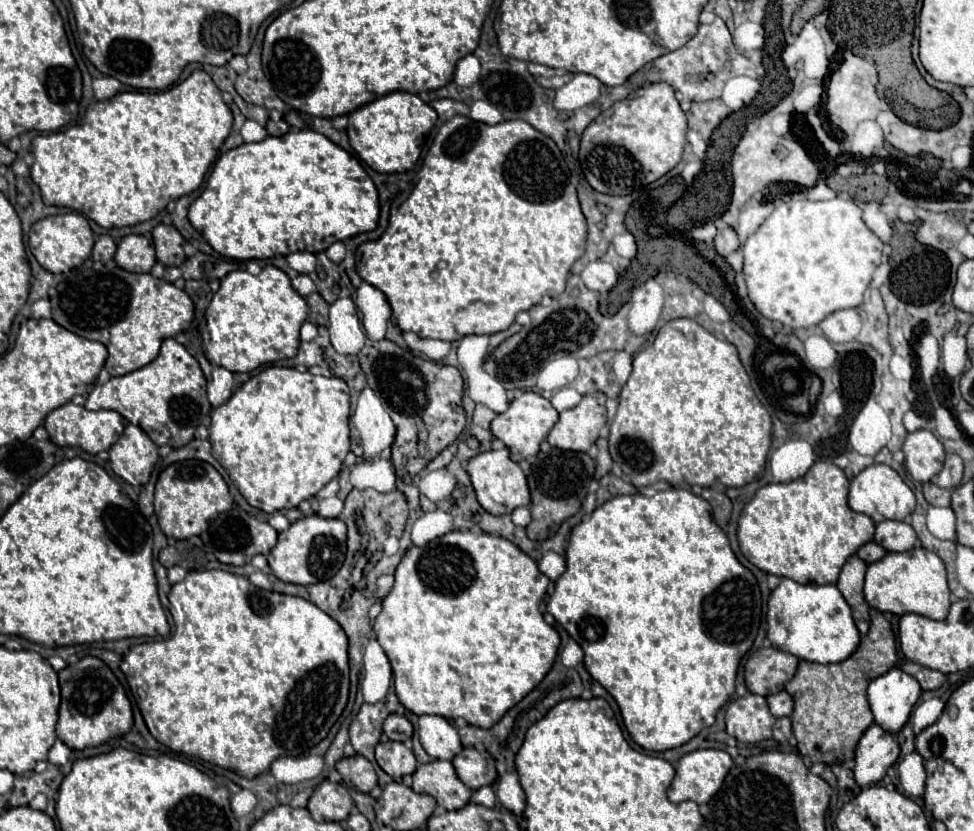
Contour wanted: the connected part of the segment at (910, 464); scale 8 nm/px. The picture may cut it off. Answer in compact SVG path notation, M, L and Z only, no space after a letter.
M916 430L906 436L904 440L904 456L906 468L918 482L932 480L940 466L944 464L944 446L930 430Z

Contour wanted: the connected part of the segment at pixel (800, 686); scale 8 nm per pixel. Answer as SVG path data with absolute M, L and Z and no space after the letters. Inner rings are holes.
M870 610L870 632L862 638L858 650L838 664L800 662L796 676L786 684L786 692L794 698L792 728L798 750L812 762L840 764L854 758L854 750L866 728L874 722L868 706L868 684L886 674L896 664L896 638L890 622L880 610Z

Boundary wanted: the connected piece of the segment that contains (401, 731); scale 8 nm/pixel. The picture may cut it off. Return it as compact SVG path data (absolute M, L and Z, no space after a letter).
M390 714L386 720L384 720L384 734L390 738L390 740L398 740L398 742L404 742L406 738L410 738L414 732L410 720L406 716L400 716L400 714Z

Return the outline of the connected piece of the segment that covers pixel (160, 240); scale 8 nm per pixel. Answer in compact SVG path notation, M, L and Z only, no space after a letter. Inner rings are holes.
M158 224L152 230L152 240L154 240L154 248L156 248L156 258L164 266L180 266L186 260L184 238L174 226Z

